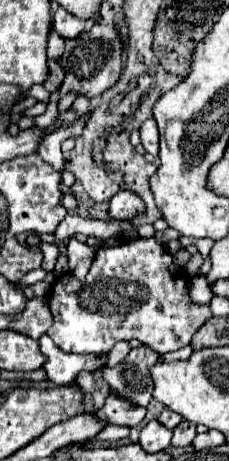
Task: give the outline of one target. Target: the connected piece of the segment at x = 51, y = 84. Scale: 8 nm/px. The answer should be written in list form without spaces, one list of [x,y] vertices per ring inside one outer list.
[[[49,60],[49,76],[47,76],[47,80],[45,80],[43,86],[45,86],[49,92],[57,90],[57,88],[61,86],[61,82],[63,82],[63,76],[65,76],[65,72],[59,68],[59,64],[57,64],[55,60]]]

